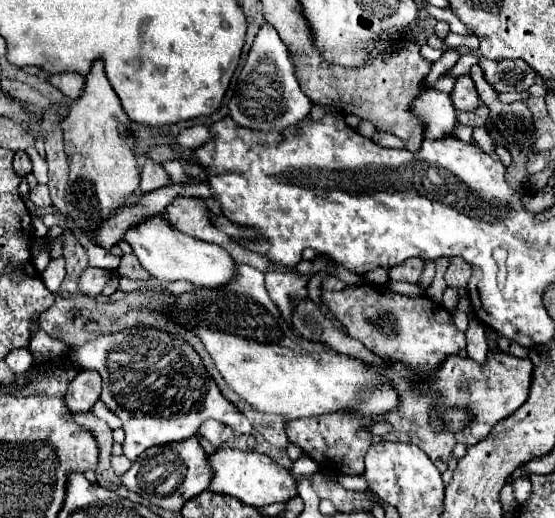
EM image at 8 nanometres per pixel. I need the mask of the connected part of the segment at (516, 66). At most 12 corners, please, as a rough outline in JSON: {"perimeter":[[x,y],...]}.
{"perimeter":[[480,58],[496,92],[524,92],[536,72],[524,60]]}

